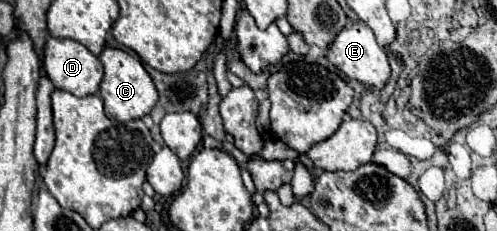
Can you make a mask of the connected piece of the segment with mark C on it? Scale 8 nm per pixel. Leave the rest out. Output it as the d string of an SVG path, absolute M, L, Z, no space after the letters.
M104 48L100 54L100 62L104 66L104 78L100 82L100 98L104 100L106 116L118 122L128 122L150 114L150 110L158 102L158 92L154 88L150 74L144 70L142 62L120 48Z

